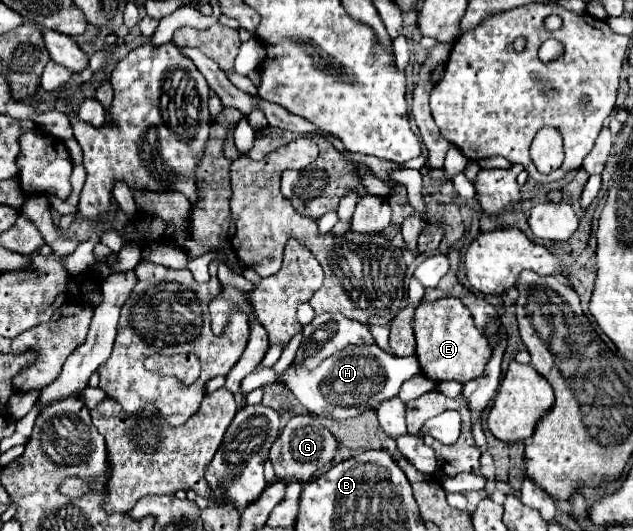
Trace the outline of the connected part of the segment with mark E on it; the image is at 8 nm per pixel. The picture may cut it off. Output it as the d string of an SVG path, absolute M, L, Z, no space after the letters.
M453 297L439 299L435 303L419 303L415 309L413 333L417 339L417 359L421 365L421 373L435 383L457 381L463 385L465 381L473 381L473 377L481 377L493 353L487 337L475 327L469 309Z

